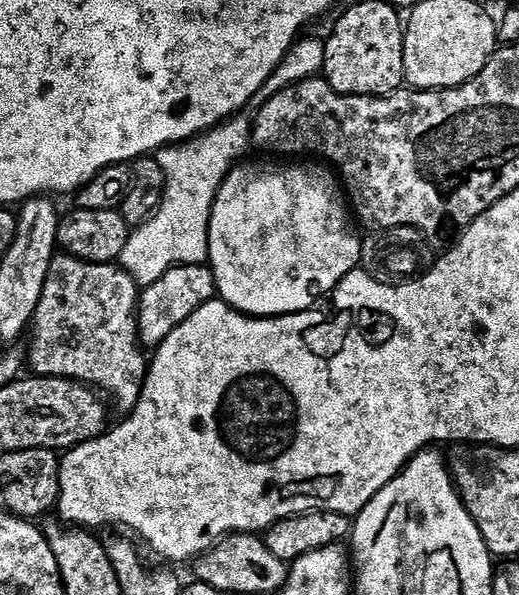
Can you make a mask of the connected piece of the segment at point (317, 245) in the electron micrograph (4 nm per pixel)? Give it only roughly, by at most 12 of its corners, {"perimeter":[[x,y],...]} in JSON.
{"perimeter":[[325,163],[235,166],[210,211],[217,295],[307,312],[361,265]]}

